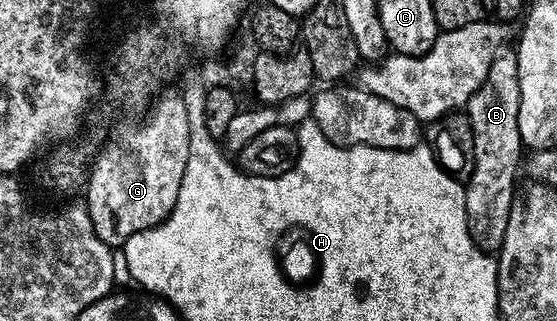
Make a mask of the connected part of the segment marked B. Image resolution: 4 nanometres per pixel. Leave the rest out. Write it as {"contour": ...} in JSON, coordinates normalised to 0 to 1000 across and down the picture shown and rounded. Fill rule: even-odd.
{"contour":[[[901,153],[885,181],[882,215],[864,271],[849,293],[838,324],[842,386],[853,427],[853,489],[849,492],[849,536],[833,573],[835,648],[838,651],[838,713],[864,782],[880,788],[898,785],[903,738],[910,726],[914,676],[925,654],[921,636],[921,592],[928,583],[928,517],[937,517],[939,449],[932,427],[932,215],[928,174],[919,156]]]}

